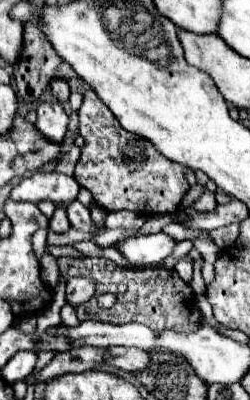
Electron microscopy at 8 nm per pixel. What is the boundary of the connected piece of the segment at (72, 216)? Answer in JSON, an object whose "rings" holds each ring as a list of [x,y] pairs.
{"rings":[[[73,200],[73,202],[67,206],[67,216],[69,216],[69,222],[71,222],[71,226],[73,226],[75,230],[97,232],[97,226],[93,224],[89,210],[87,210],[79,200]]]}

